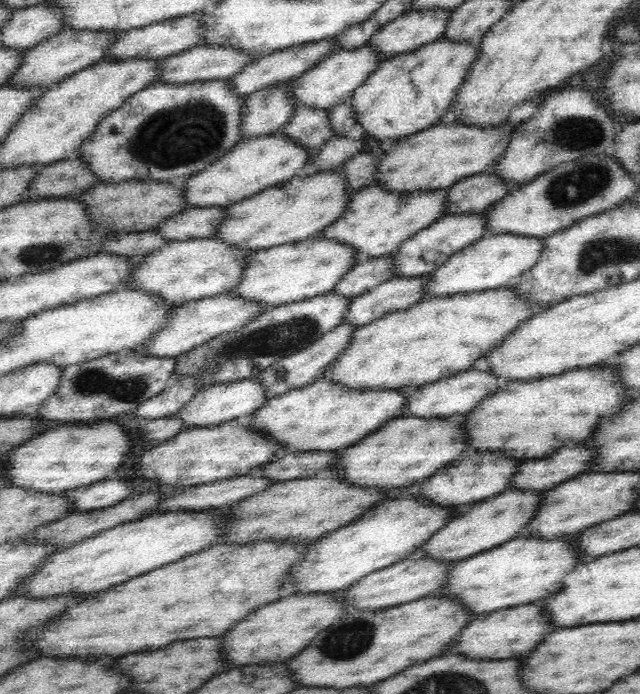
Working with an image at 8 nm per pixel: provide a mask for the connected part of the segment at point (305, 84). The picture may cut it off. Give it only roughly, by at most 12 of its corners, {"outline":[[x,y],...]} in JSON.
{"outline":[[338,50],[285,82],[297,107],[330,110],[387,59]]}

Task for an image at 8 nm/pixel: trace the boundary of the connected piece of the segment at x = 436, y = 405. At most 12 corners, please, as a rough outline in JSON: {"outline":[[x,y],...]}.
{"outline":[[471,368],[408,395],[404,414],[471,412],[508,382]]}

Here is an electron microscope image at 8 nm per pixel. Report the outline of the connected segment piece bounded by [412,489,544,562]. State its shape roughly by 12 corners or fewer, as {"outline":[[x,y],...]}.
{"outline":[[506,490],[412,556],[458,562],[518,537],[544,491]]}

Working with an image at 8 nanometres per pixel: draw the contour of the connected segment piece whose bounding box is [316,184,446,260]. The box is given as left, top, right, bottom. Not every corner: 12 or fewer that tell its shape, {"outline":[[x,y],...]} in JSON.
{"outline":[[356,191],[316,237],[362,260],[446,217],[445,191]]}

